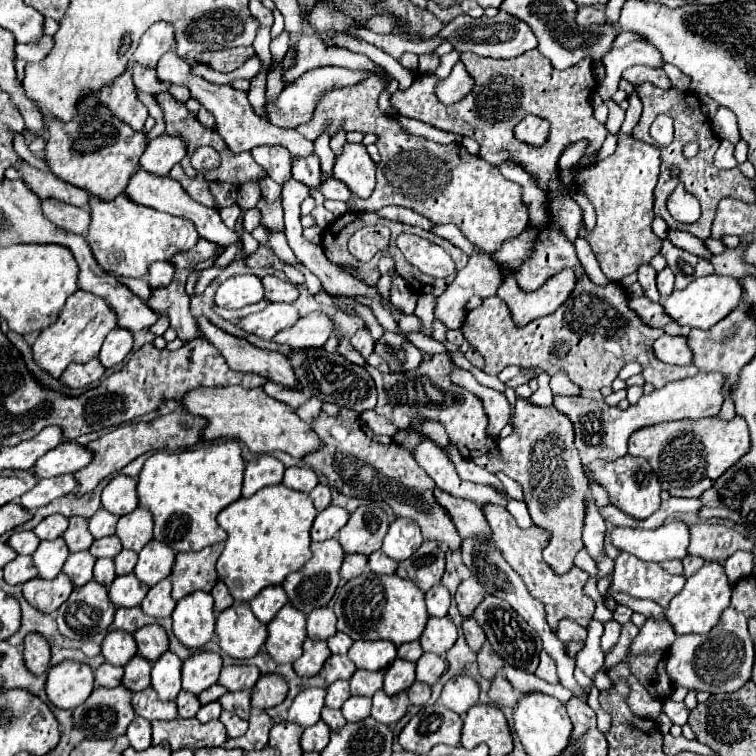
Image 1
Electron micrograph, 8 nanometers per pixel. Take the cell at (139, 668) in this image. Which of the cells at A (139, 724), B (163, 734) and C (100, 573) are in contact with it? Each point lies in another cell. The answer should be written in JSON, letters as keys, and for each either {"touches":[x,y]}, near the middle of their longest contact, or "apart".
{"A":"apart","B":"apart","C":"apart"}

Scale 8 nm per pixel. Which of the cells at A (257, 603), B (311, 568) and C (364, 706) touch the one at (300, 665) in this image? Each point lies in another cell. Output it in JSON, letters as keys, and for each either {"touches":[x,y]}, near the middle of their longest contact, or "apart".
{"A":"apart","B":"apart","C":"apart"}

